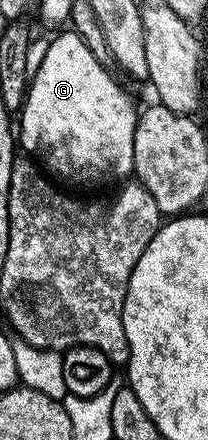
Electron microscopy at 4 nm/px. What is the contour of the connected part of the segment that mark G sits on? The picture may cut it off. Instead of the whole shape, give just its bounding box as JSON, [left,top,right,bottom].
[19,29,138,187]

